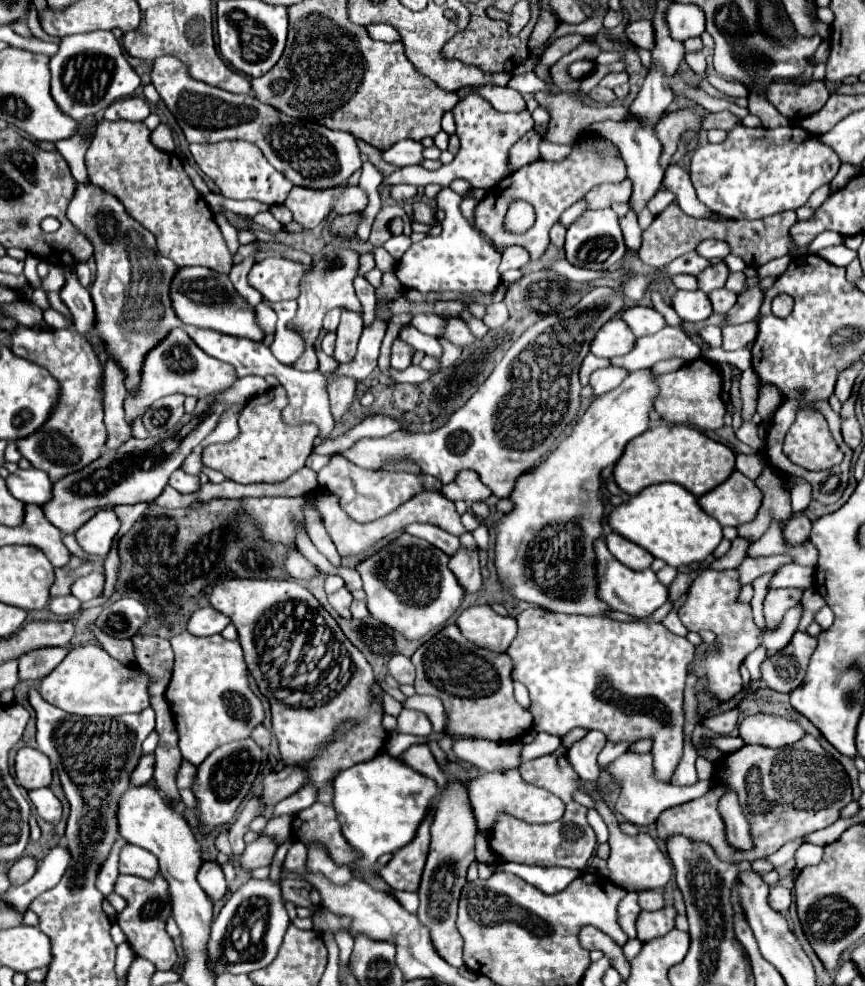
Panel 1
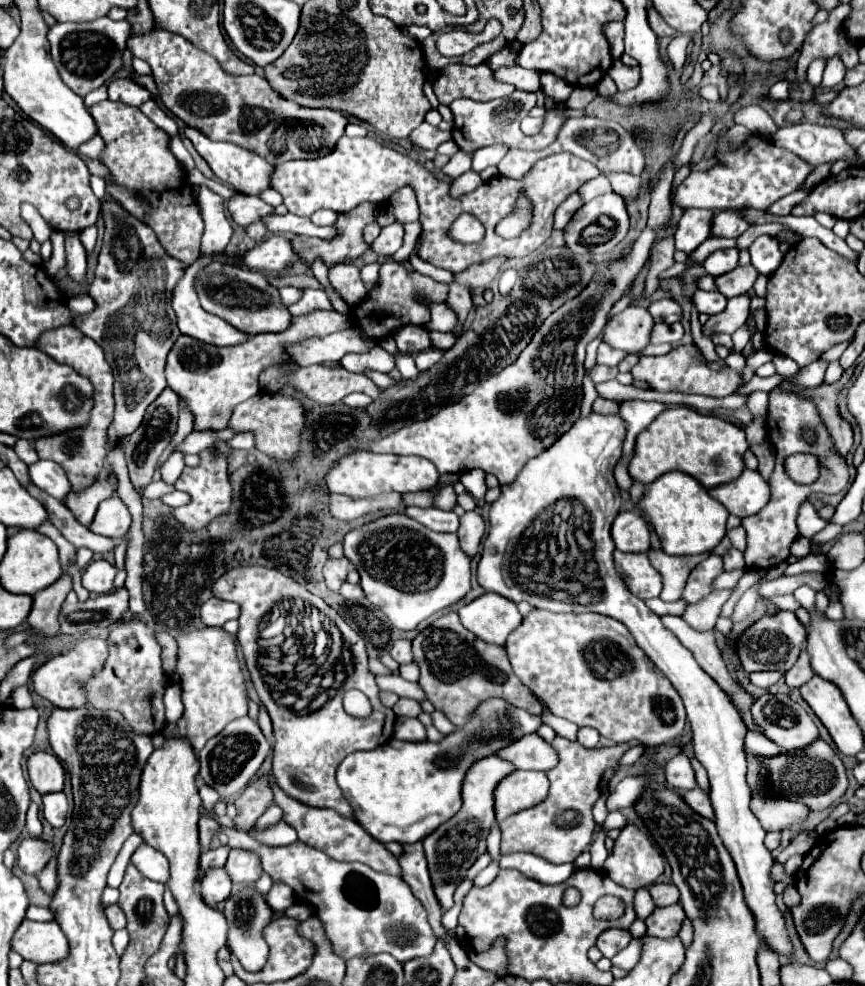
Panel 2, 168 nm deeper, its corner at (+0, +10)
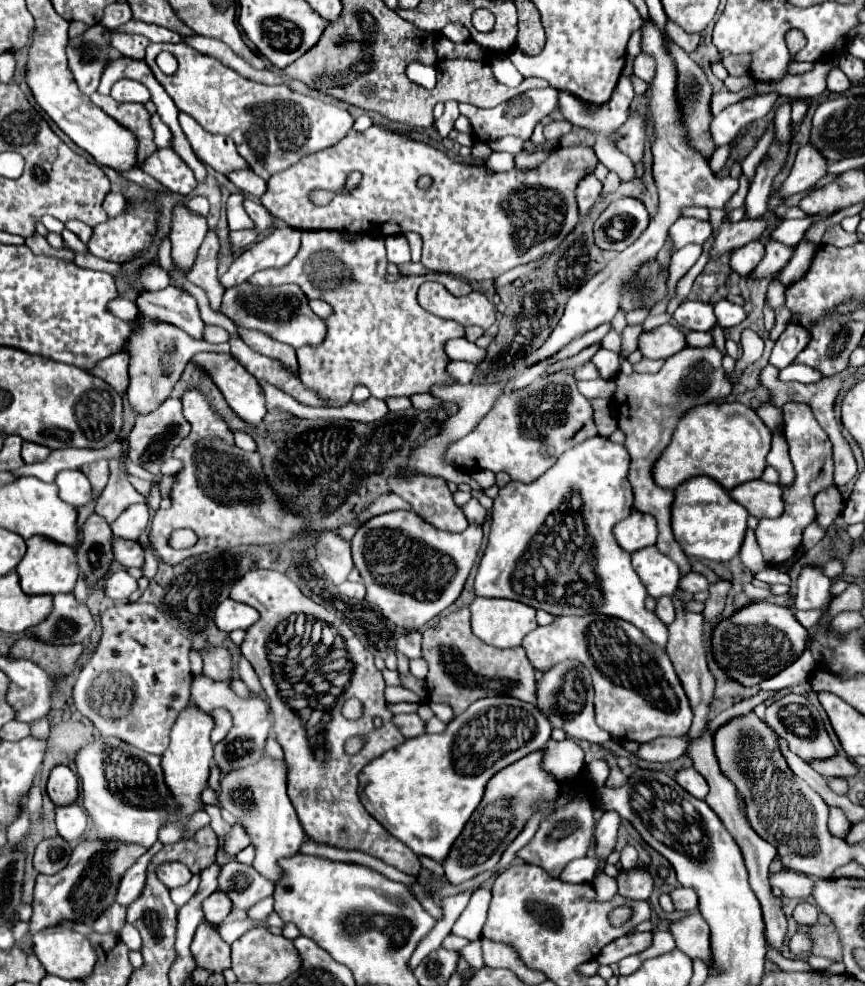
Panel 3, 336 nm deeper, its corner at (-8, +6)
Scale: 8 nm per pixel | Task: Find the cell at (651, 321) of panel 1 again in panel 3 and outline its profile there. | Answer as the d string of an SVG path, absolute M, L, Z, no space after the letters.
M684 300L674 312L674 322L684 330L712 330L718 320L714 316L714 306L710 302Z

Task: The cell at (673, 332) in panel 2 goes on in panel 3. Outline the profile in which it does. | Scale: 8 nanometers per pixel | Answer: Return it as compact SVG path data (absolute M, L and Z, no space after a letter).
M688 332L686 338L688 338L688 346L692 346L692 348L714 346L714 338L710 332Z

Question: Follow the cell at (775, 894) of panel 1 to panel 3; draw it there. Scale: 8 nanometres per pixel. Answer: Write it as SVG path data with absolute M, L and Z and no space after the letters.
M800 902L796 908L794 908L794 920L802 926L814 926L818 922L818 910L814 904L808 904L808 902Z

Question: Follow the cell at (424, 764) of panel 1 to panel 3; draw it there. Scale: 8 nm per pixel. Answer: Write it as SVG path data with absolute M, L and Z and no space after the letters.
M398 714L392 718L394 724L398 726L398 730L402 732L404 738L416 738L420 734L424 734L424 722L418 714Z

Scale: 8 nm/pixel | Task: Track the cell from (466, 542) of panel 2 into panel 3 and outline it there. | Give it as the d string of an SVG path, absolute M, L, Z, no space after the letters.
M470 498L470 502L466 502L462 506L462 512L466 516L466 520L470 524L484 524L484 516L486 516L486 510L480 506L480 502L476 498Z

